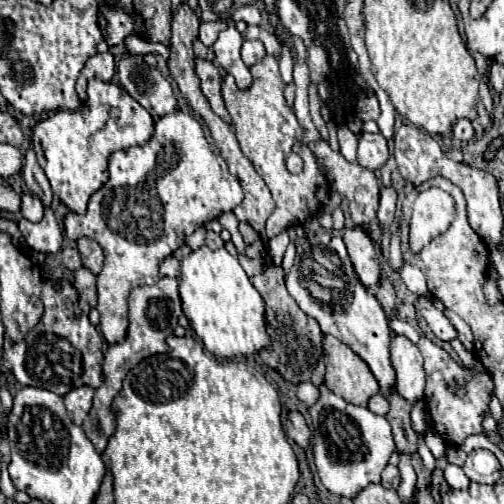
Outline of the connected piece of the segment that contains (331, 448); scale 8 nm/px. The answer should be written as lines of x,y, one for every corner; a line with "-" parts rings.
321,386
319,400
309,408
313,420
313,458
323,486
337,496
353,498
367,484
381,480
381,470
395,452
393,434
385,416
373,414
369,408
355,406

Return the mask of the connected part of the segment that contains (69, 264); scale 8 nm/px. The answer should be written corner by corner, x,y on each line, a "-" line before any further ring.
63,248
61,250
61,262
71,272
75,272
77,268
81,268
81,256
79,256
79,252
75,248

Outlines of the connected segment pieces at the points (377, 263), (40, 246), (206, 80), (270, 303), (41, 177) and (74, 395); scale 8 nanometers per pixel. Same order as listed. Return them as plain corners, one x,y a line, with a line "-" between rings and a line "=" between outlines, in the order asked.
353,226
343,232
343,240
357,276
367,288
373,288
381,276
381,252
363,226
=
51,206
45,208
45,218
37,224
29,222
29,220
21,220
19,222
19,230
23,232
27,244
35,250
35,252
59,252
61,244
63,244
63,234
61,228
53,216
=
195,60
195,72
197,76
201,78
201,90
203,94
207,96
211,108
215,114
219,114
227,124
231,124
231,116
223,104
223,96
221,96
221,74
219,70
211,64
211,62
205,62
205,60
=
267,264
263,274
253,276
251,282
259,290
259,294
263,296
263,300
267,304
267,312
265,312
267,332
273,340
271,348
265,348
259,352
263,364
267,368
277,370
285,380
289,380
293,384
311,380
311,372
315,368
315,362
323,352
323,332
321,332
317,320
305,316
305,312
301,312
297,302
289,296
287,288
285,288
281,266
=
29,148
29,150
25,152
23,180
25,180
27,188
29,188
35,196
41,196
41,200
51,200
49,180
47,180
47,176
45,176
45,172
41,170
41,166
37,164
37,158
35,158
33,148
=
81,386
81,388
73,388
71,392
67,392
63,396
65,400
65,408
69,418
73,420
73,424
81,426
81,422
85,420
85,416
91,410
91,400
93,400
93,388
89,386

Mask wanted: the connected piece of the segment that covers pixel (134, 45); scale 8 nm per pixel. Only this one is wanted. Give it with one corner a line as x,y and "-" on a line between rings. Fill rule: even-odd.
133,34
125,38
125,45
129,53
131,54
149,54
152,52
157,52
161,54
165,60
169,60
169,48
163,46
163,44
157,44
157,42
152,43
145,41
138,35

